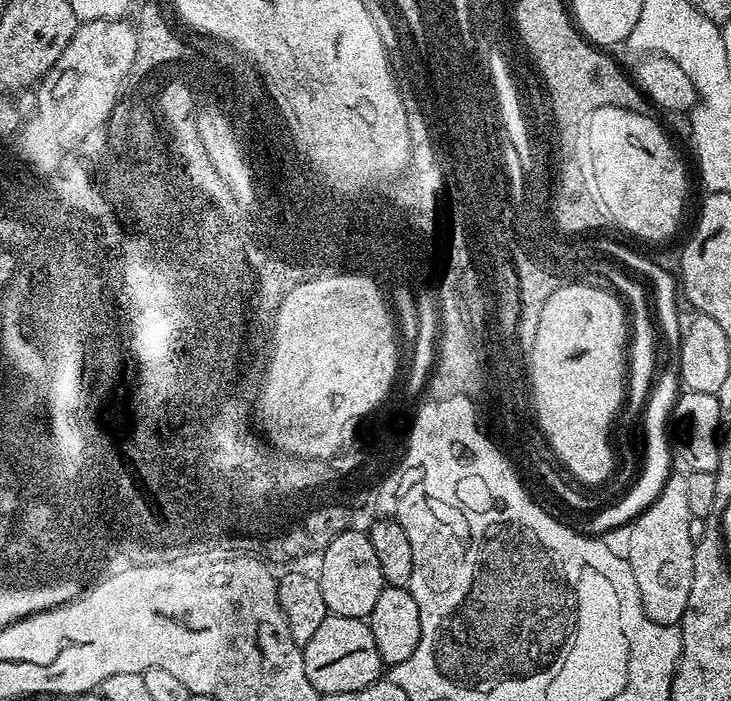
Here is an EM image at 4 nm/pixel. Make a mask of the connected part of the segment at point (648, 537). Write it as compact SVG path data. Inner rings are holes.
M669 475L655 502L636 517L639 524L633 532L632 556L627 562L632 567L644 613L659 624L679 625L686 610L686 602L690 598L690 582L694 582L694 542L690 538L690 522L694 517L690 514L690 506L686 499L687 492L686 475Z

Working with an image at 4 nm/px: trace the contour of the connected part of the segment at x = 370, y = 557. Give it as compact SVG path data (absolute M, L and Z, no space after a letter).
M347 530L338 534L326 546L323 556L324 571L319 582L331 615L364 620L371 617L374 602L378 602L378 594L382 594L386 585L382 578L382 566L378 566L378 558L374 555L374 546L370 546L367 531L354 531Z

